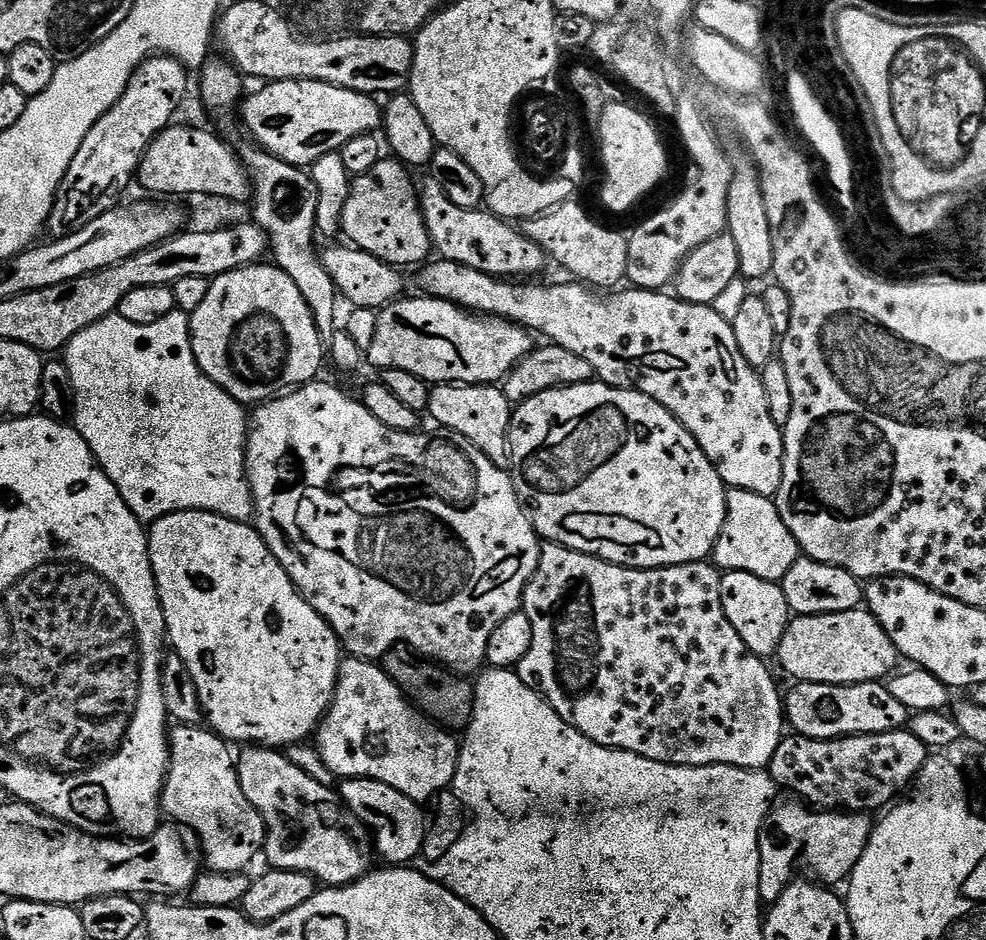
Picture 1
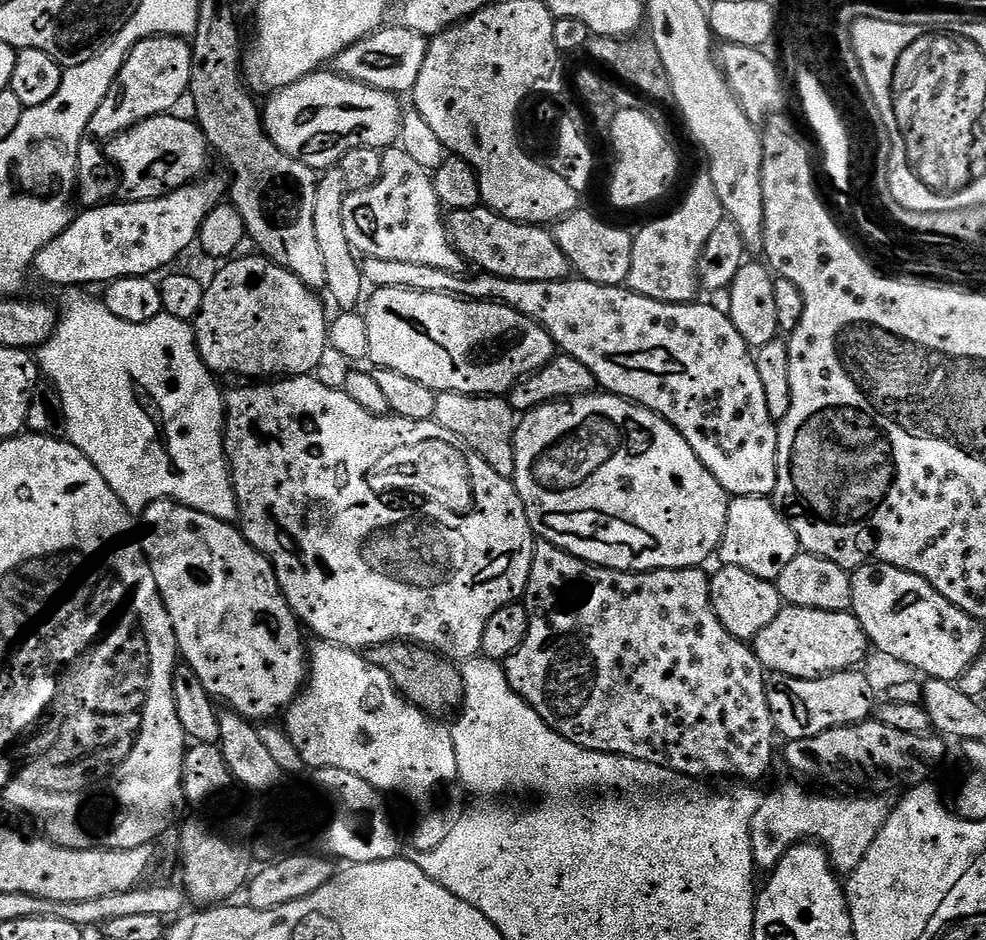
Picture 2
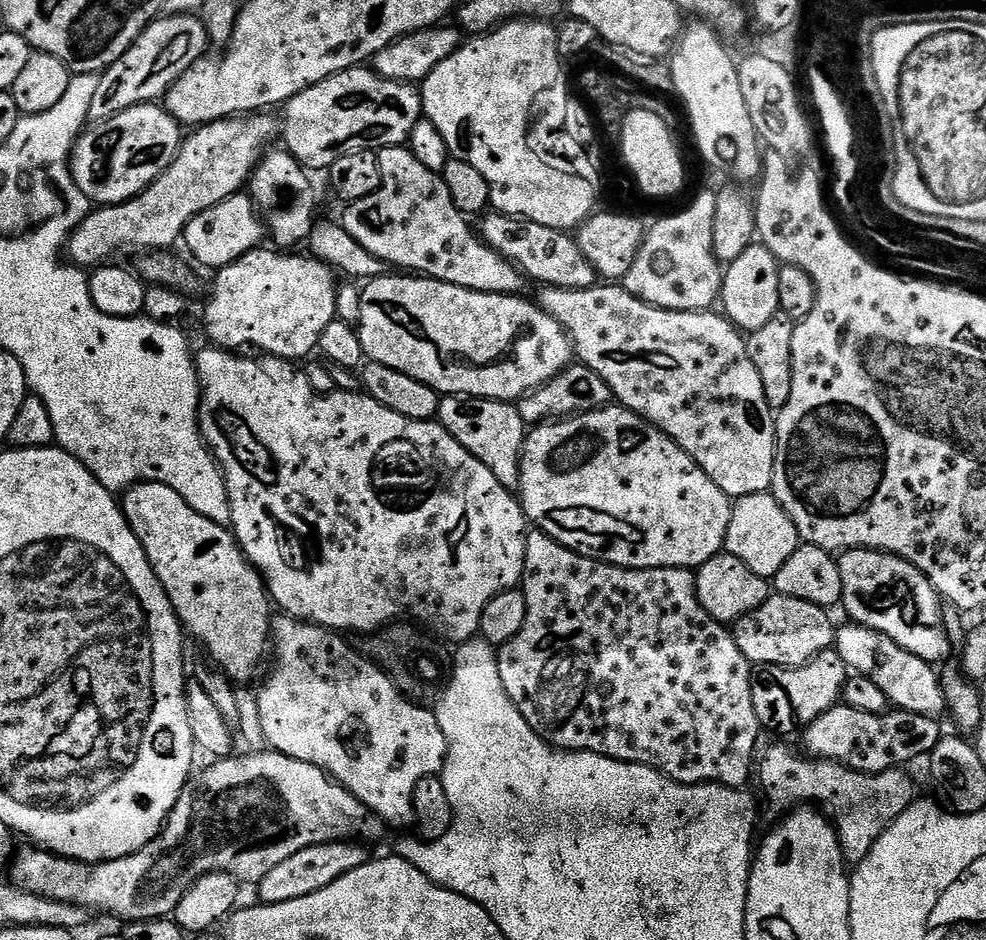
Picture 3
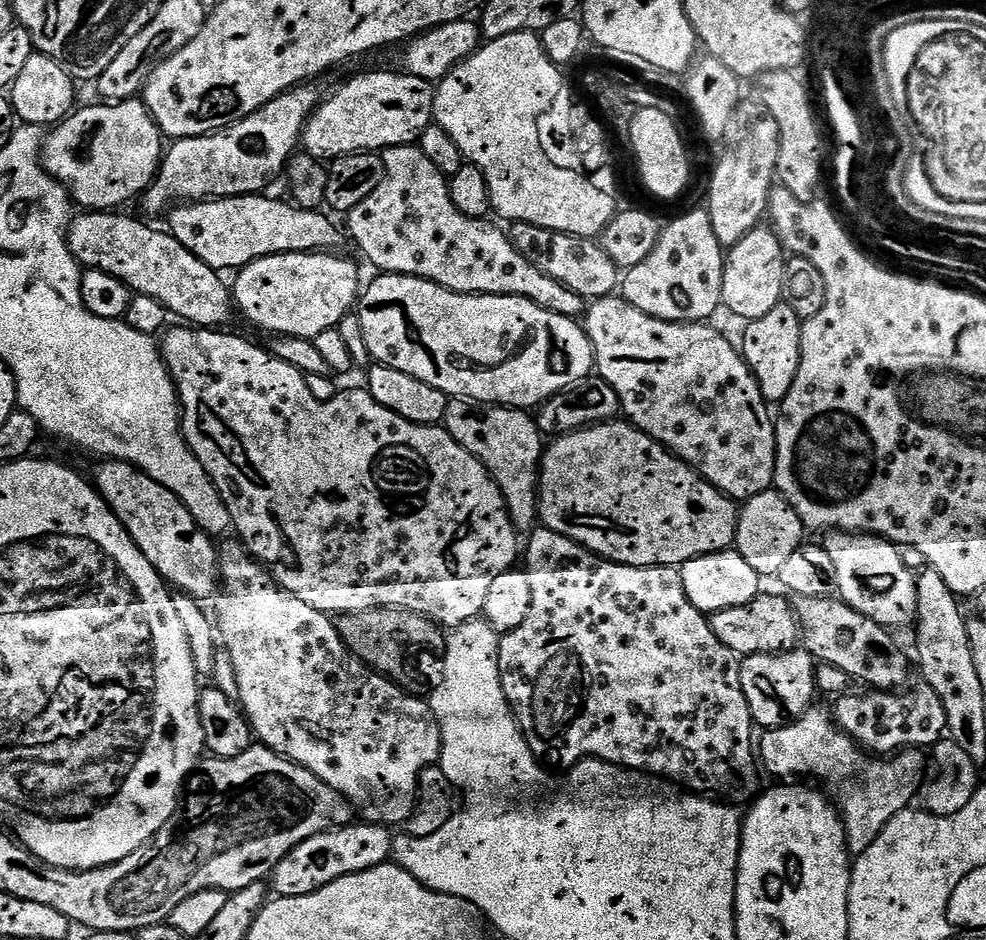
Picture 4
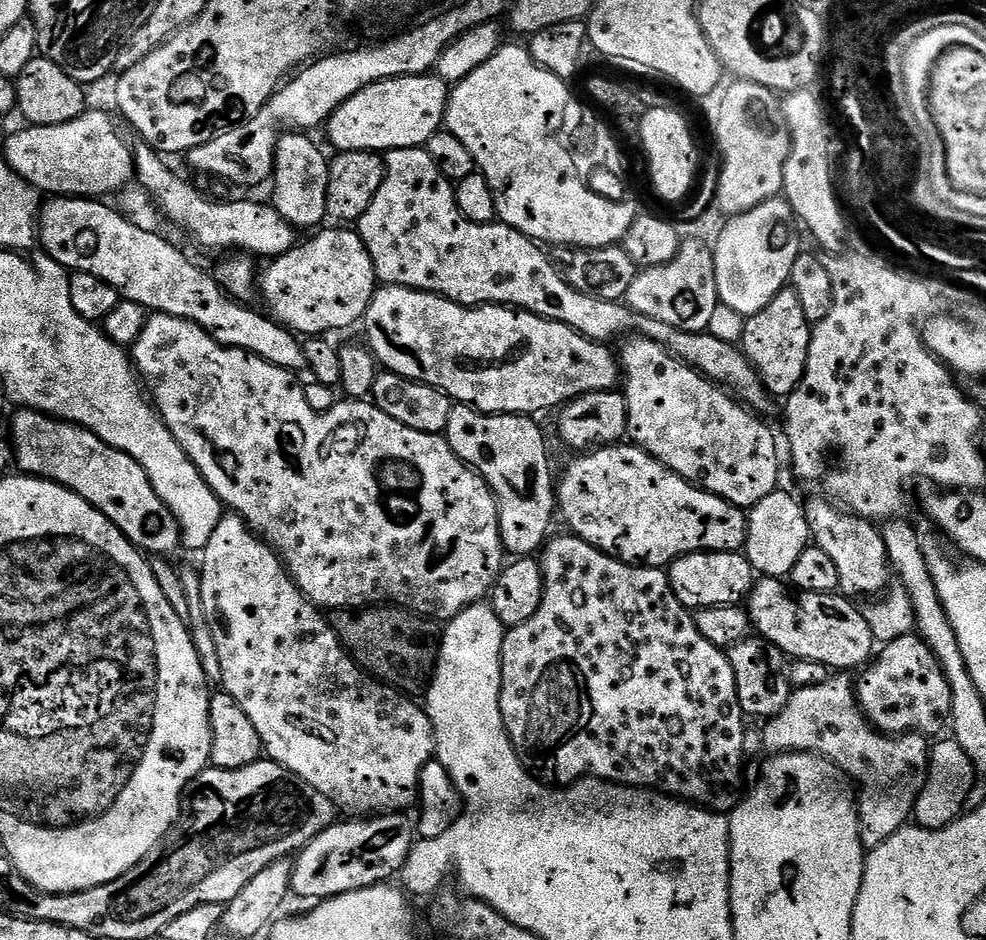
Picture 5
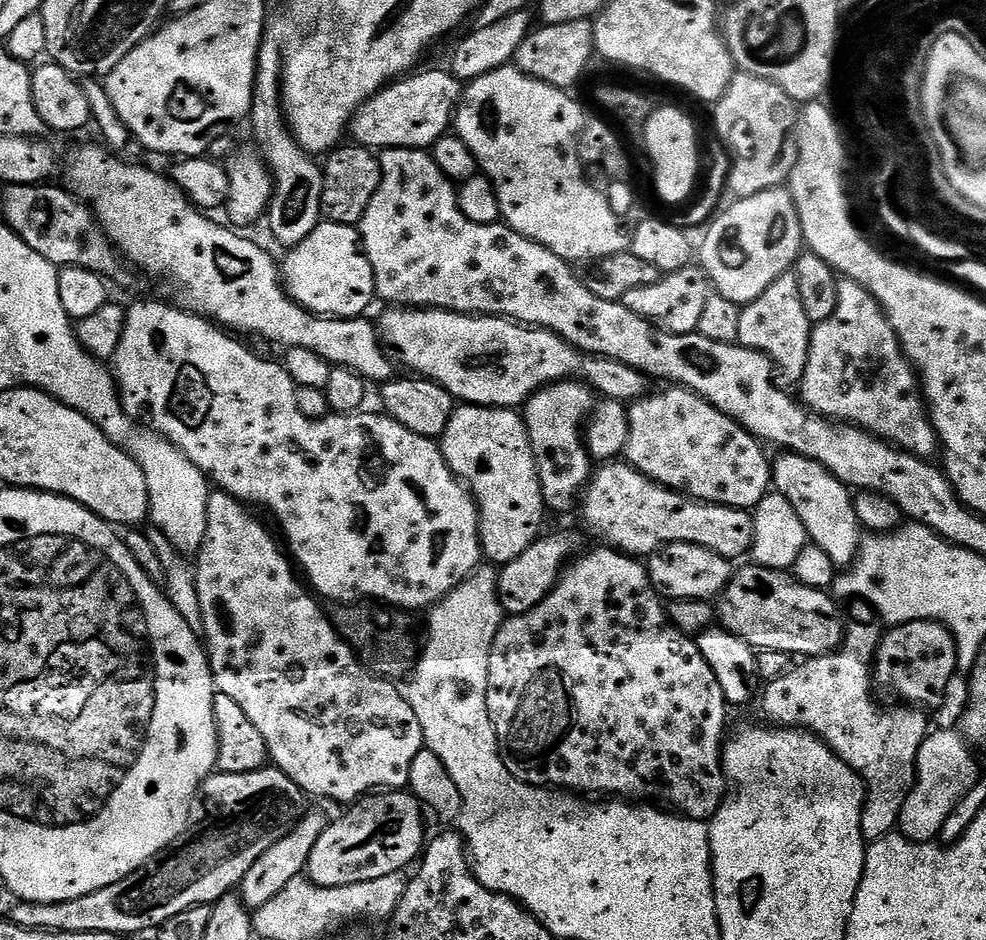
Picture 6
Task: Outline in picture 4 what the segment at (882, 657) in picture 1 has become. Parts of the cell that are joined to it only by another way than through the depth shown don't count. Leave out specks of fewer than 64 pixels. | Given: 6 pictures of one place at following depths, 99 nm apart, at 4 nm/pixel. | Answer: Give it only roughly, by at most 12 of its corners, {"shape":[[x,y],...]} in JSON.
{"shape":[[761,594],[711,613],[737,656],[774,656],[802,640],[795,607]]}

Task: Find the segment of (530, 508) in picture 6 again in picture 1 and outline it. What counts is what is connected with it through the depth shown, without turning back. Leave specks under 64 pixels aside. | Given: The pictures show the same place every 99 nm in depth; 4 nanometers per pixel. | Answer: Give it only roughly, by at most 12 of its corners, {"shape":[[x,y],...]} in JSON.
{"shape":[[438,384],[427,415],[510,464],[513,405],[491,384]]}

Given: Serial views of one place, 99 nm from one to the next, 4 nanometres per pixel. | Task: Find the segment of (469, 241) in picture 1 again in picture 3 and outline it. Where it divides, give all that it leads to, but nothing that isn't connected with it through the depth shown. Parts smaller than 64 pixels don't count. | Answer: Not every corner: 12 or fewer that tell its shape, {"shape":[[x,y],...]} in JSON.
{"shape":[[489,211],[480,239],[529,281],[597,287],[575,235]]}

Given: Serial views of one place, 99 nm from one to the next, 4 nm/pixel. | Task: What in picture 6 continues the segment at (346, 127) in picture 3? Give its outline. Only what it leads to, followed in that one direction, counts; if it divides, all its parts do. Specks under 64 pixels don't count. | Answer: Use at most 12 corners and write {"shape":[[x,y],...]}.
{"shape":[[451,71],[397,79],[352,118],[357,145],[431,149],[462,95]]}

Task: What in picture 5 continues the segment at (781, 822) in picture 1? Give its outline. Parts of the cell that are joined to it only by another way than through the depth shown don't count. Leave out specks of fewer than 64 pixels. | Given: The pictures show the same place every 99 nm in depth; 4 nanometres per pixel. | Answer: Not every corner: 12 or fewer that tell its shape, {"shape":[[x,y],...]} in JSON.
{"shape":[[853,681],[796,688],[764,728],[772,754],[832,760],[858,789],[860,837],[909,823],[930,744],[885,734]]}

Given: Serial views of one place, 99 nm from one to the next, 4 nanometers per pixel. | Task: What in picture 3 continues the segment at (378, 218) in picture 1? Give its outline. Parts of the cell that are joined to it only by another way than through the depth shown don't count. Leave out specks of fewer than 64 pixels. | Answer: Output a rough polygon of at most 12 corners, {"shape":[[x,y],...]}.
{"shape":[[376,152],[380,188],[343,210],[370,254],[475,292],[526,277],[480,239],[441,173]]}

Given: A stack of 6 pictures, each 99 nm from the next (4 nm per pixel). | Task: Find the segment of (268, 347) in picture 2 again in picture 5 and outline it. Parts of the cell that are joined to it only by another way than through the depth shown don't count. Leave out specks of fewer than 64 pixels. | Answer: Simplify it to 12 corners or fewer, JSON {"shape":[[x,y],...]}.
{"shape":[[325,227],[258,276],[304,338],[359,325],[378,281],[359,231]]}

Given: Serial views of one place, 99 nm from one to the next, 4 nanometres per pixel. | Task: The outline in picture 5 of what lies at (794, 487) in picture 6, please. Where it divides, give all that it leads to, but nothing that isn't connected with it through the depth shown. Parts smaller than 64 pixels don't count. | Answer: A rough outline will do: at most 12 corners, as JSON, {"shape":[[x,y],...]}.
{"shape":[[827,498],[804,504],[815,547],[848,598],[879,597],[890,565],[880,528]]}

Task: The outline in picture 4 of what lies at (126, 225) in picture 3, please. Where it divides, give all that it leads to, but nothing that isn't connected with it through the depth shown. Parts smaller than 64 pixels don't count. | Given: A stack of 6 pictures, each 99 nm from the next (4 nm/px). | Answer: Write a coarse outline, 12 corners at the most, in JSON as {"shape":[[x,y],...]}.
{"shape":[[289,88],[229,128],[175,141],[143,193],[181,202],[263,193],[322,103]]}

